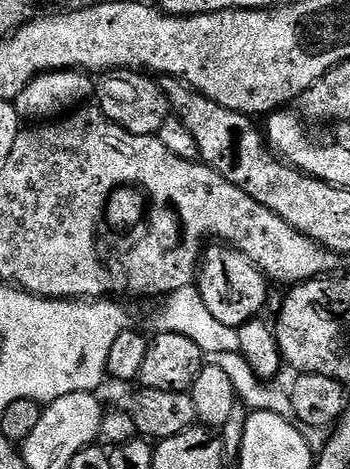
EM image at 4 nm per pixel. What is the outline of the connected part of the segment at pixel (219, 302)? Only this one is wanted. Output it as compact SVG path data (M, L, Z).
M222 242L206 249L201 257L197 273L197 287L205 307L212 312L217 322L230 328L241 327L245 322L256 319L259 312L267 304L267 287L269 281L259 267L238 248L230 247Z

